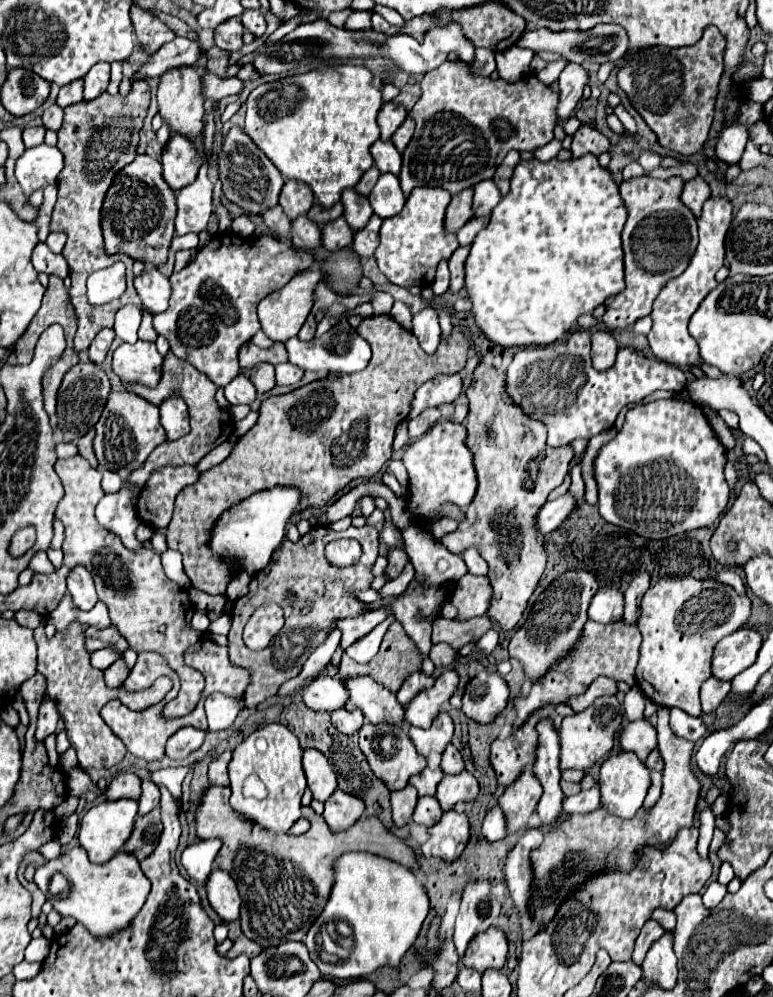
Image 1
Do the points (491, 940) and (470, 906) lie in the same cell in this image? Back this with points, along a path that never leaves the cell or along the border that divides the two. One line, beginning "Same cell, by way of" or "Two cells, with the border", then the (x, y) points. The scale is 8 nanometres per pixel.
Two cells, with the border (461, 958), (466, 954), (468, 945), (471, 943), (471, 940), (474, 939), (474, 937), (478, 935), (479, 932), (487, 931), (491, 926), (496, 925)

